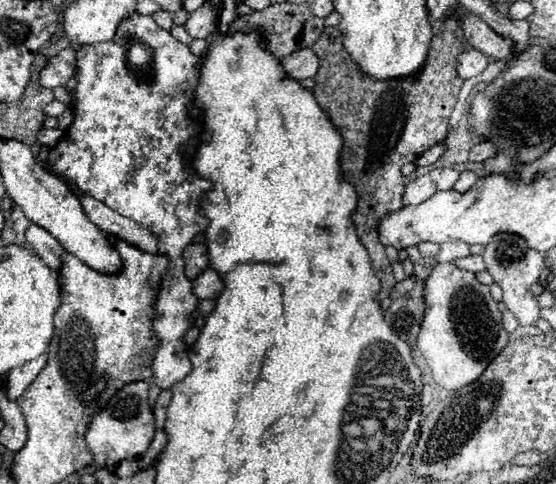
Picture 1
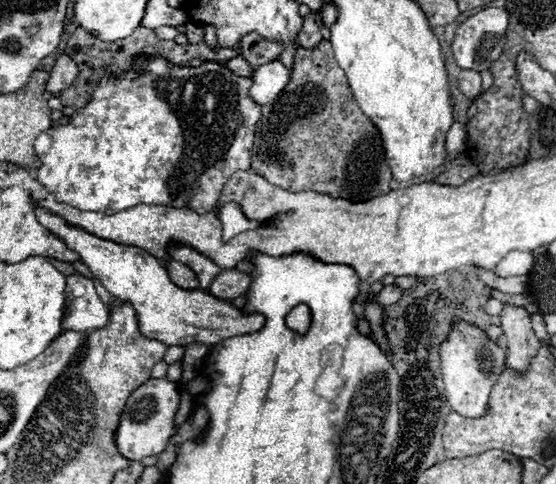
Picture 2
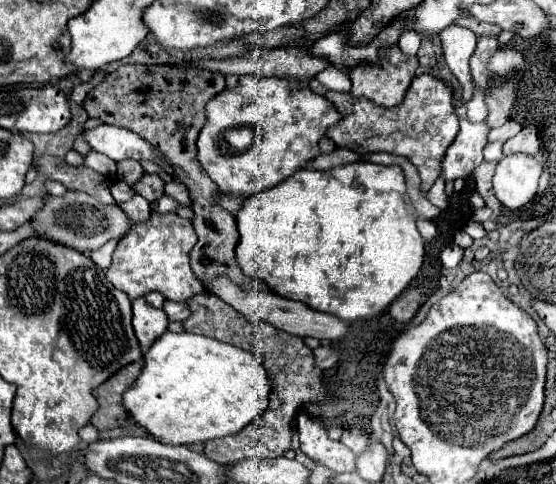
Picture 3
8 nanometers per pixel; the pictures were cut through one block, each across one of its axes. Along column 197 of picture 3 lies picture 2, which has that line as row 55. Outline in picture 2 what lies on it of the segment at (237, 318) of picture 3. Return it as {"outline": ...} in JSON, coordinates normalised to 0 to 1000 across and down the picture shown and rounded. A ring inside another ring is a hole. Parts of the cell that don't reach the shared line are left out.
{"outline":[[[590,83],[576,87],[565,103],[536,103],[522,169],[514,174],[507,194],[500,194],[489,219],[471,223],[471,240],[457,269],[450,347],[460,351],[471,368],[478,368],[486,380],[518,397],[565,393],[572,401],[590,401],[597,409],[619,409],[629,417],[658,417],[662,409],[676,409],[701,397],[705,360],[698,347],[691,347],[691,310],[683,277],[633,202],[619,145],[608,136]]]}

